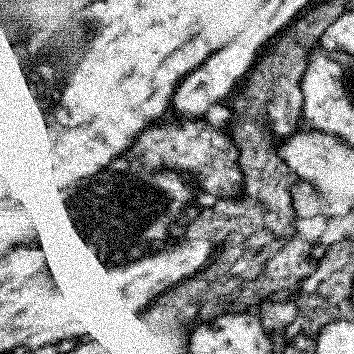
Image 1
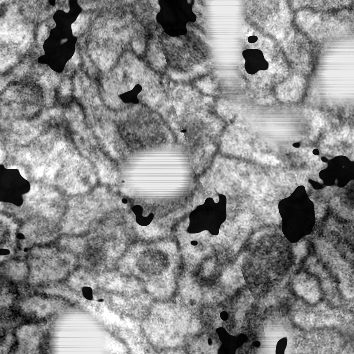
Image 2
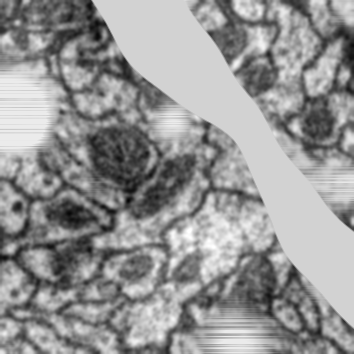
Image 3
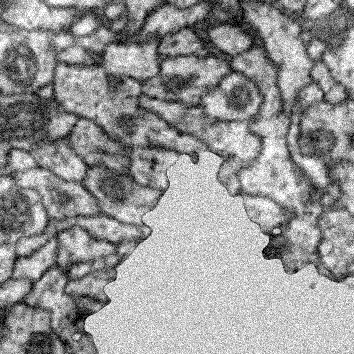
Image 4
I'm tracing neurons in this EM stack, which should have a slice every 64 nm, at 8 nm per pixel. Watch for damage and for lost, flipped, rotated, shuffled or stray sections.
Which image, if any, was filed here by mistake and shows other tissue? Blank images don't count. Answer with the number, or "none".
1

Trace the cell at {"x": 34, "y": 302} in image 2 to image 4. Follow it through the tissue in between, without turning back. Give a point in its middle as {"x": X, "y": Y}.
{"x": 3, "y": 298}

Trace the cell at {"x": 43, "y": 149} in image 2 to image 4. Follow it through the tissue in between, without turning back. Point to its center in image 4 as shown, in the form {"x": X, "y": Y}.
{"x": 63, "y": 160}

